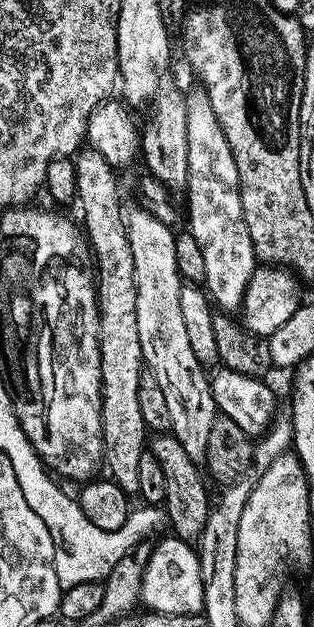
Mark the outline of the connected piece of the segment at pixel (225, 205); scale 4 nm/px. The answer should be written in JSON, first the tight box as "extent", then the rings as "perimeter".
{"extent":[187,93,259,311],"perimeter":[[[190,93],[187,98],[187,168],[189,169],[187,230],[195,236],[199,248],[203,248],[203,261],[207,263],[204,289],[222,311],[240,311],[241,302],[247,292],[247,284],[259,263],[243,216],[235,156],[204,93]]]}

